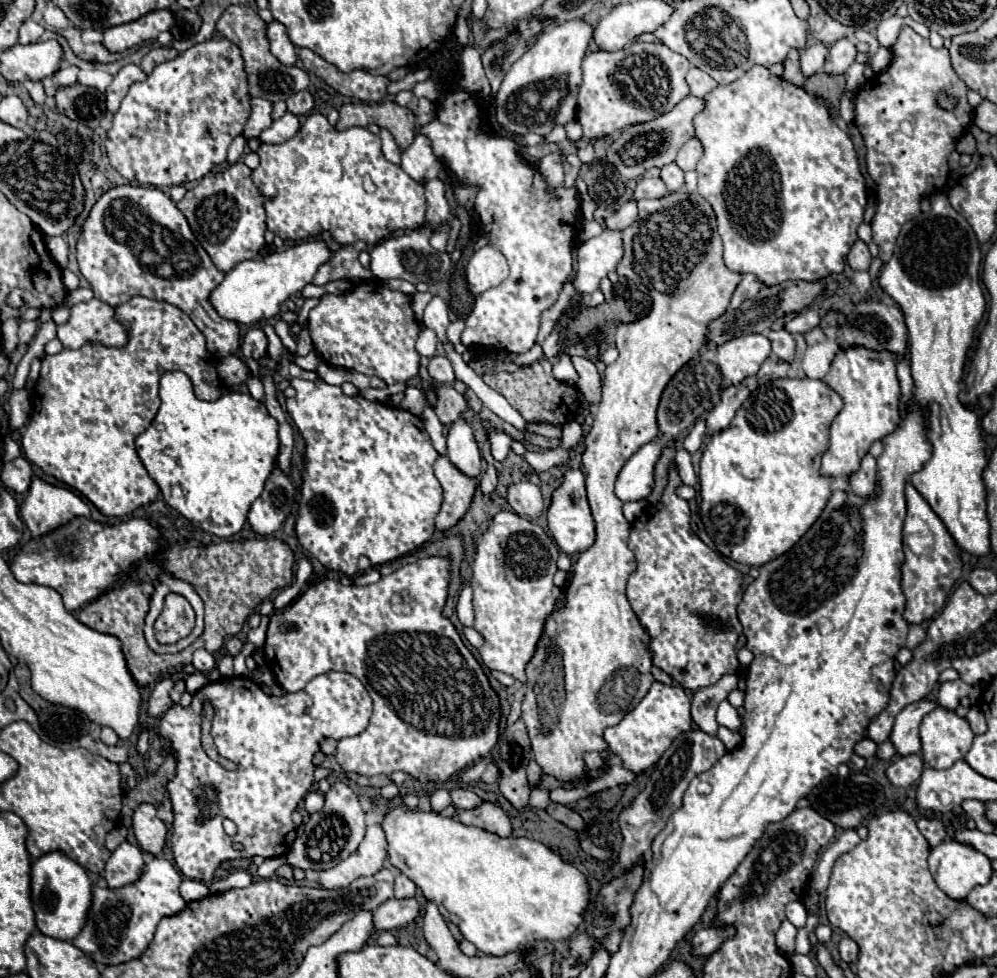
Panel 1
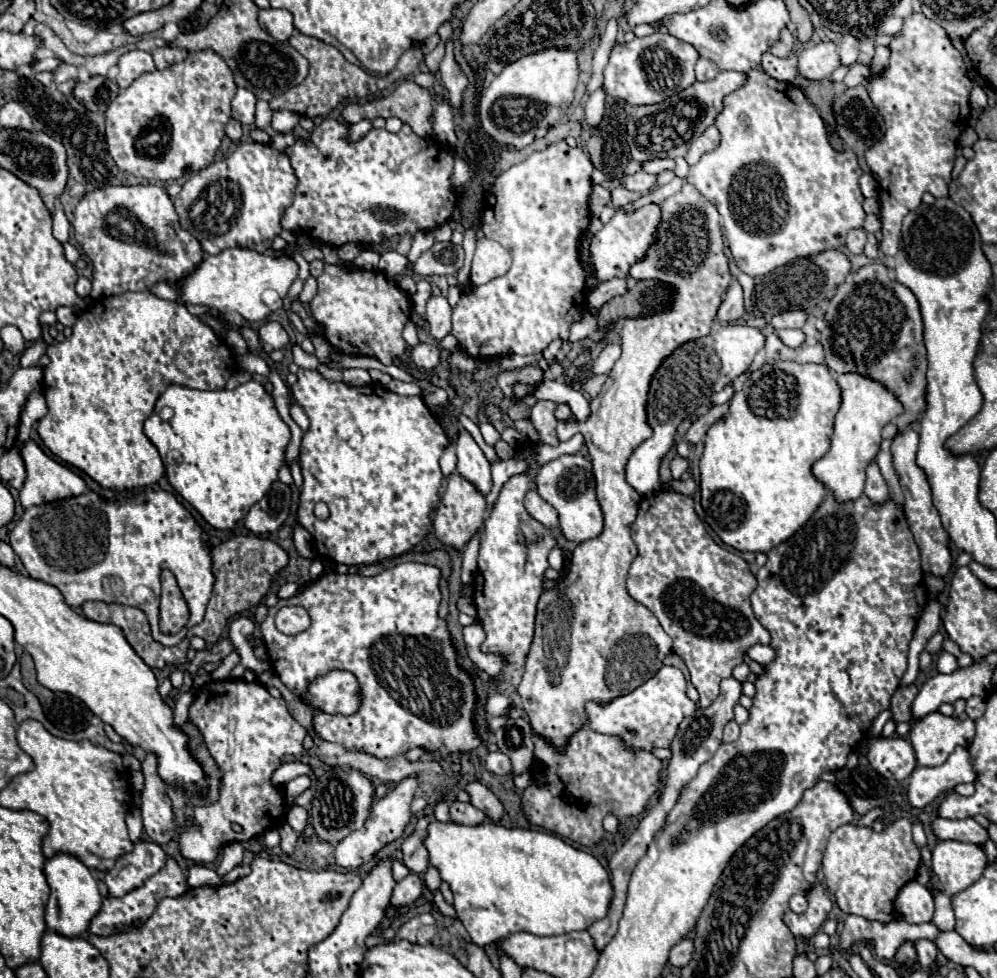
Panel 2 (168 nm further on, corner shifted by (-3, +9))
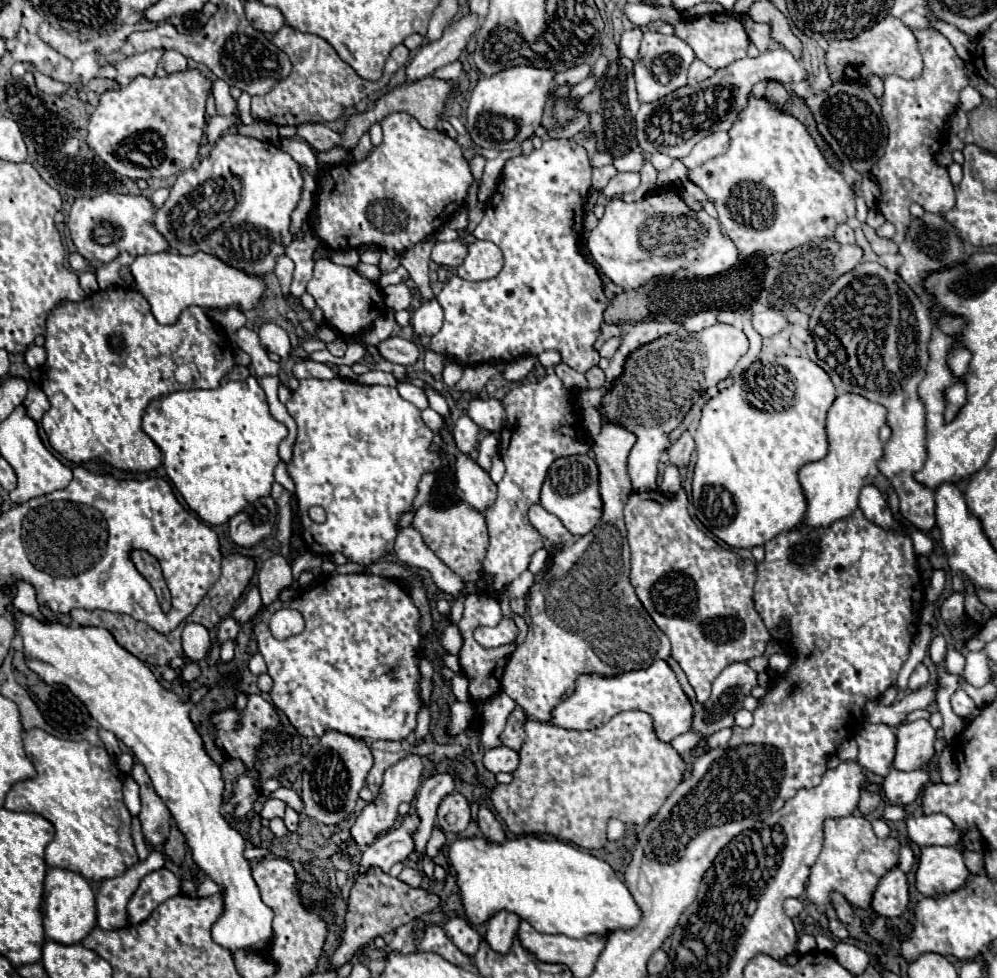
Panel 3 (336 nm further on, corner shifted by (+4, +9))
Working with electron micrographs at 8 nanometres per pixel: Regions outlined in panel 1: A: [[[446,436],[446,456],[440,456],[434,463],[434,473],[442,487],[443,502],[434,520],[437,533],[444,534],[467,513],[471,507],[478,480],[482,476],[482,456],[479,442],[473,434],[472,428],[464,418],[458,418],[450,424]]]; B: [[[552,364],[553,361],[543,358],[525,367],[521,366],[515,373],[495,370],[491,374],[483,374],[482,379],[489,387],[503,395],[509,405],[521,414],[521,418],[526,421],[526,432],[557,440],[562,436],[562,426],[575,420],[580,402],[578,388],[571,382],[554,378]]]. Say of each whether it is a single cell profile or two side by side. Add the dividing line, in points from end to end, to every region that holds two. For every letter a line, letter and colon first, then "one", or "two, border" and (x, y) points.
A: two, border (446, 456), (459, 470), (477, 480)
B: two, border (526, 422), (543, 420), (562, 425)

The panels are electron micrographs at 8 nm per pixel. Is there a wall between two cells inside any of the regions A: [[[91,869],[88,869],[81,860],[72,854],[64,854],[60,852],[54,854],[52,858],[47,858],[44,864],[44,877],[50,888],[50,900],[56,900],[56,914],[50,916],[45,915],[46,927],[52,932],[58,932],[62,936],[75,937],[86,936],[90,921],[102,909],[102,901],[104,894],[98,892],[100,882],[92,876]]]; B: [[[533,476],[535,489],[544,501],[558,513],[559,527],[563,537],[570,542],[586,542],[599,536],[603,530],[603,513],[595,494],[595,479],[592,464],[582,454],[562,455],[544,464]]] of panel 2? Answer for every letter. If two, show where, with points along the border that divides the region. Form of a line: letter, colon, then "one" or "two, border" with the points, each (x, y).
A: one
B: one

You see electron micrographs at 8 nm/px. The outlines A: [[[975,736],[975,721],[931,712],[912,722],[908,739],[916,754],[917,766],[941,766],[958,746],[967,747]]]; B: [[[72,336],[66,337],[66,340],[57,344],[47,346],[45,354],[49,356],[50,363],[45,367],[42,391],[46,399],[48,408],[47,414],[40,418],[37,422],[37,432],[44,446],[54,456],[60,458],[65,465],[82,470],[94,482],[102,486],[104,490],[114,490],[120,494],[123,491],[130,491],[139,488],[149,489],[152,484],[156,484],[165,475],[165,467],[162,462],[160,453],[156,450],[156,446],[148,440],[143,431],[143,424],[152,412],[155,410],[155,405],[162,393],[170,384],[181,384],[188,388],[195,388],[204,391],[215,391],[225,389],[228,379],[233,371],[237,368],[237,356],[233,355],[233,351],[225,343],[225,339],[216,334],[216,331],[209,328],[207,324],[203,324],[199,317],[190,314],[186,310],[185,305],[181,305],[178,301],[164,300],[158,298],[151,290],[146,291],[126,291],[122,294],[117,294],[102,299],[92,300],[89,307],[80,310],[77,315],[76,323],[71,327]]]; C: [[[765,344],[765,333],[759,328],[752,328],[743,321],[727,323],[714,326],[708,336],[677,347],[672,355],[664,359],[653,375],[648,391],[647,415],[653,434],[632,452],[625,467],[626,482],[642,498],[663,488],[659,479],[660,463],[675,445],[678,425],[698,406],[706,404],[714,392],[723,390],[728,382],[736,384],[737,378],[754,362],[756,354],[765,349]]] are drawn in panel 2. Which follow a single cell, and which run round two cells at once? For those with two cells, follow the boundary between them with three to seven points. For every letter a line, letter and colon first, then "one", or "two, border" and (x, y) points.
A: one
B: one
C: one

